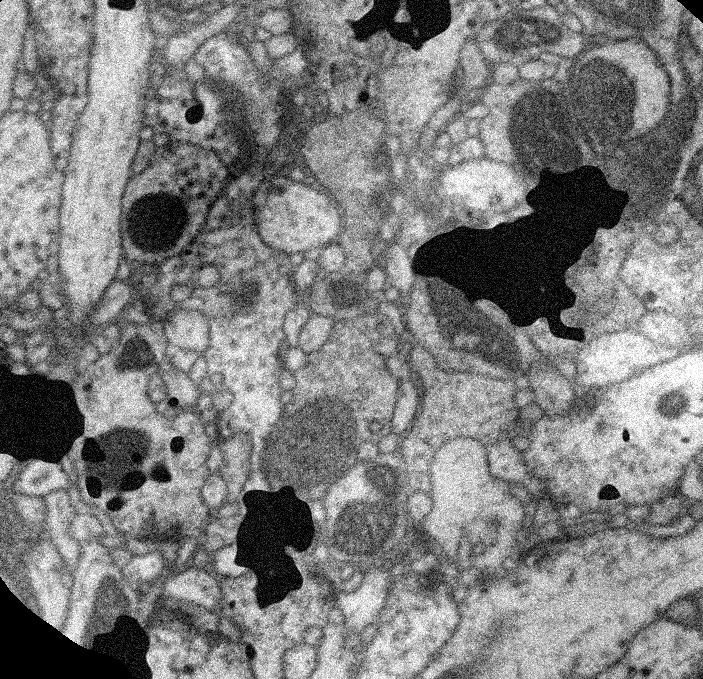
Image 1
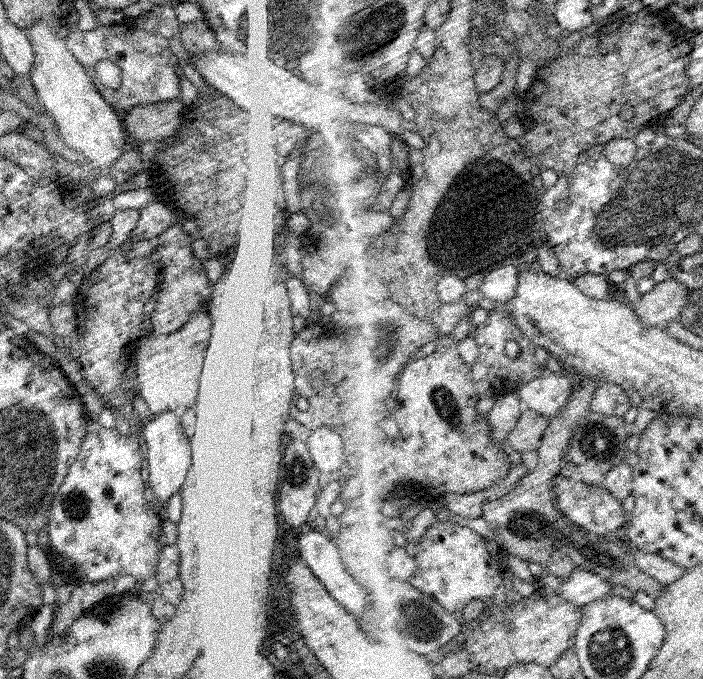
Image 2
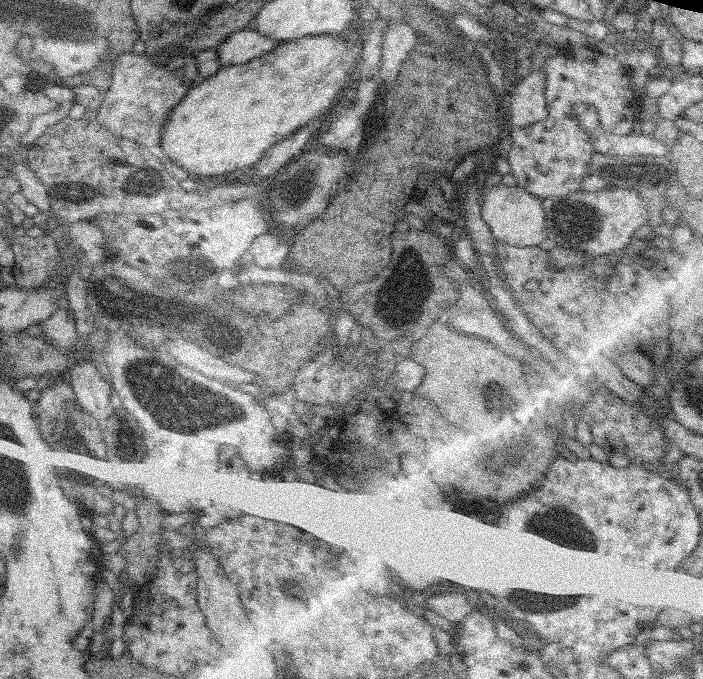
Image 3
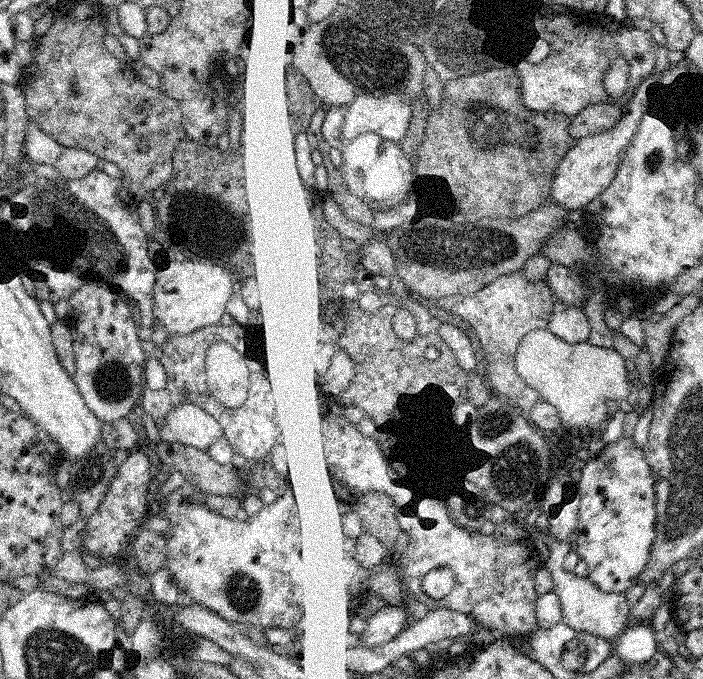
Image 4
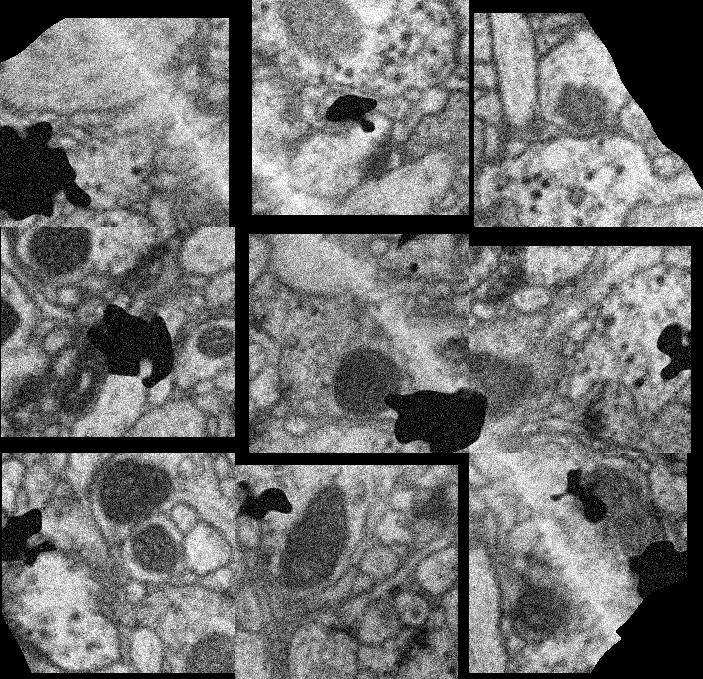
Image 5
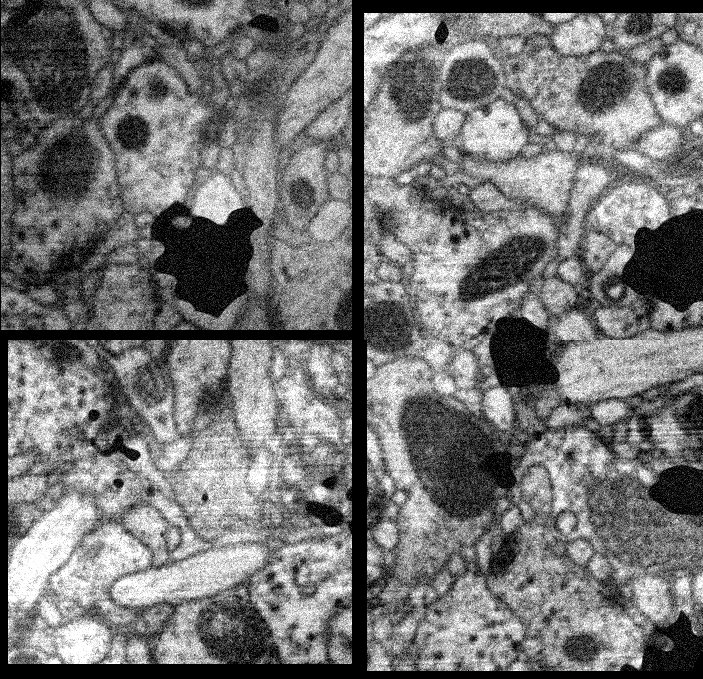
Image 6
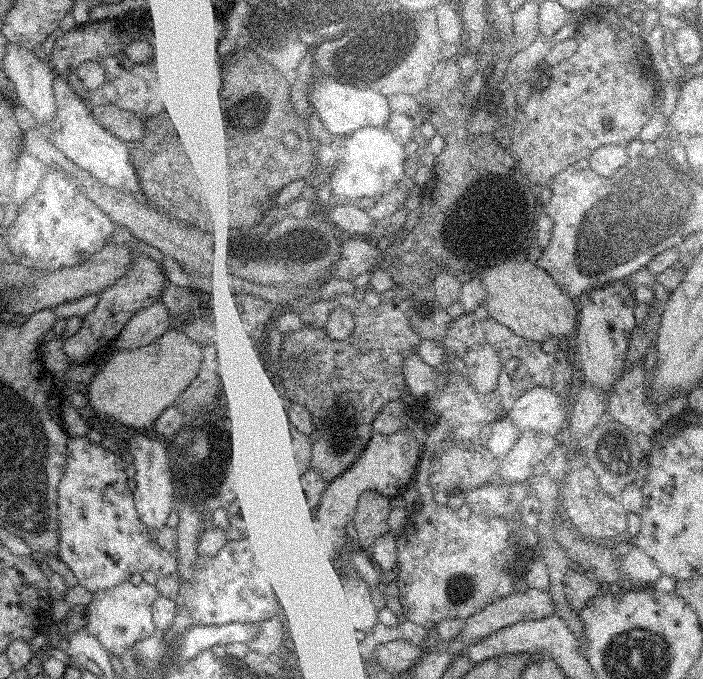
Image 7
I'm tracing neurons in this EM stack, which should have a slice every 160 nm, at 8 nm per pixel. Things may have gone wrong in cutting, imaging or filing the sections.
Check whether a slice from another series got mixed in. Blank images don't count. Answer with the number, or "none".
3

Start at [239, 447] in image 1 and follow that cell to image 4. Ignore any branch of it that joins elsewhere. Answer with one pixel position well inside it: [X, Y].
[376, 511]

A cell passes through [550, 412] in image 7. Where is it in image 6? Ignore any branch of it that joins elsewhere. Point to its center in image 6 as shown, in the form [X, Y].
[578, 334]

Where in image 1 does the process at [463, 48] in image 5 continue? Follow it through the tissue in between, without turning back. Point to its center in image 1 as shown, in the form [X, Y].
[663, 327]

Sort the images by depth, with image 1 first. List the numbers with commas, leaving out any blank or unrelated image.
1, 4, 7, 2, 6, 5

